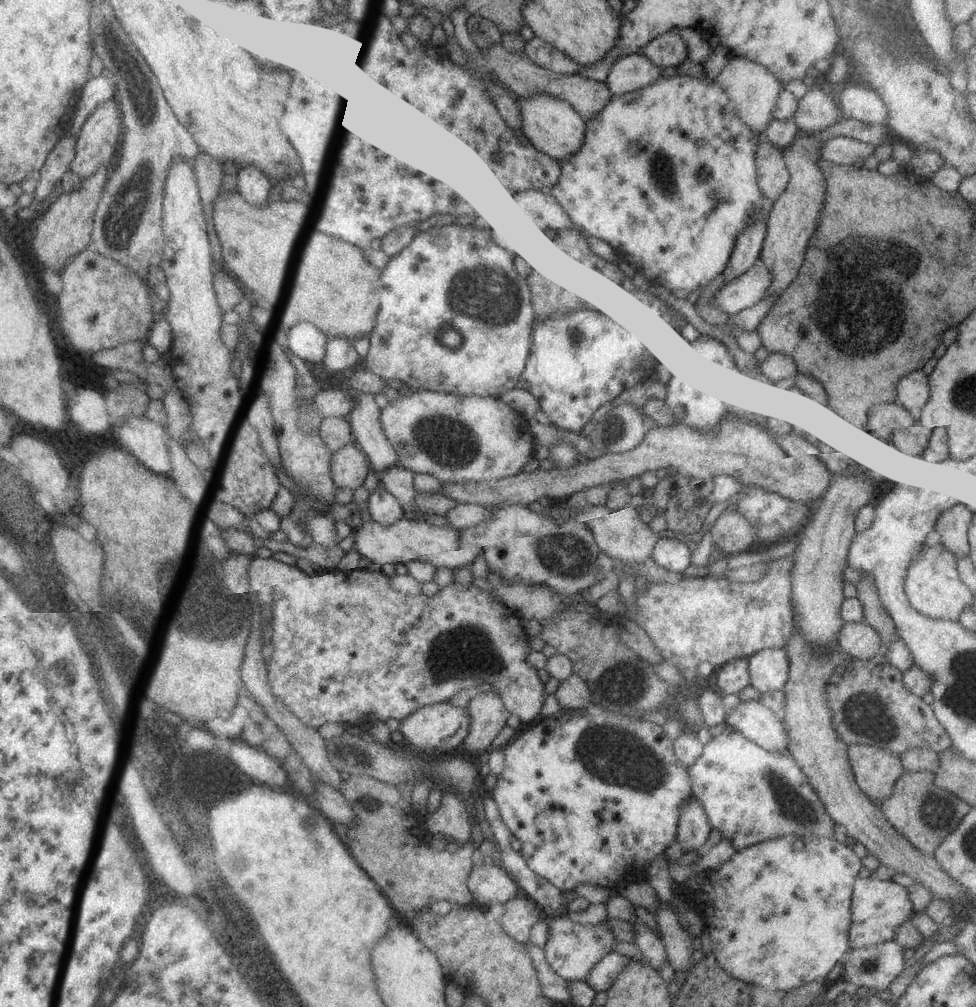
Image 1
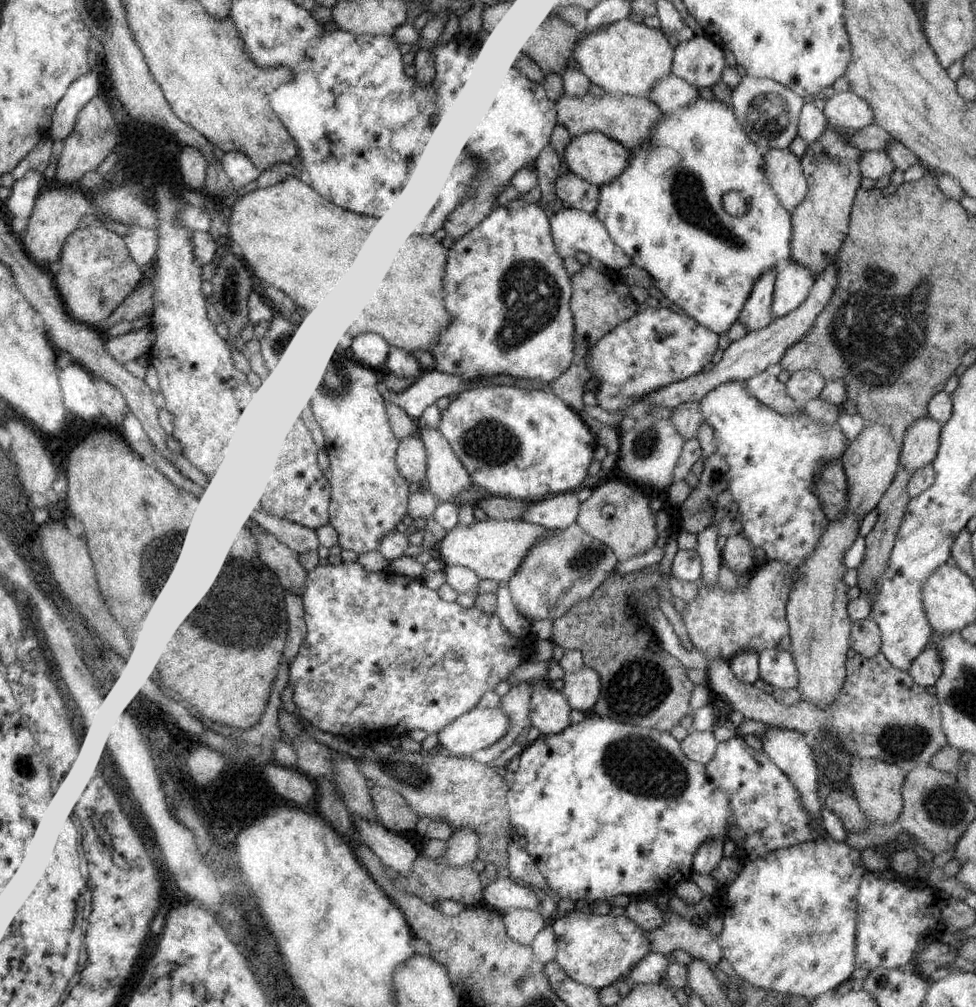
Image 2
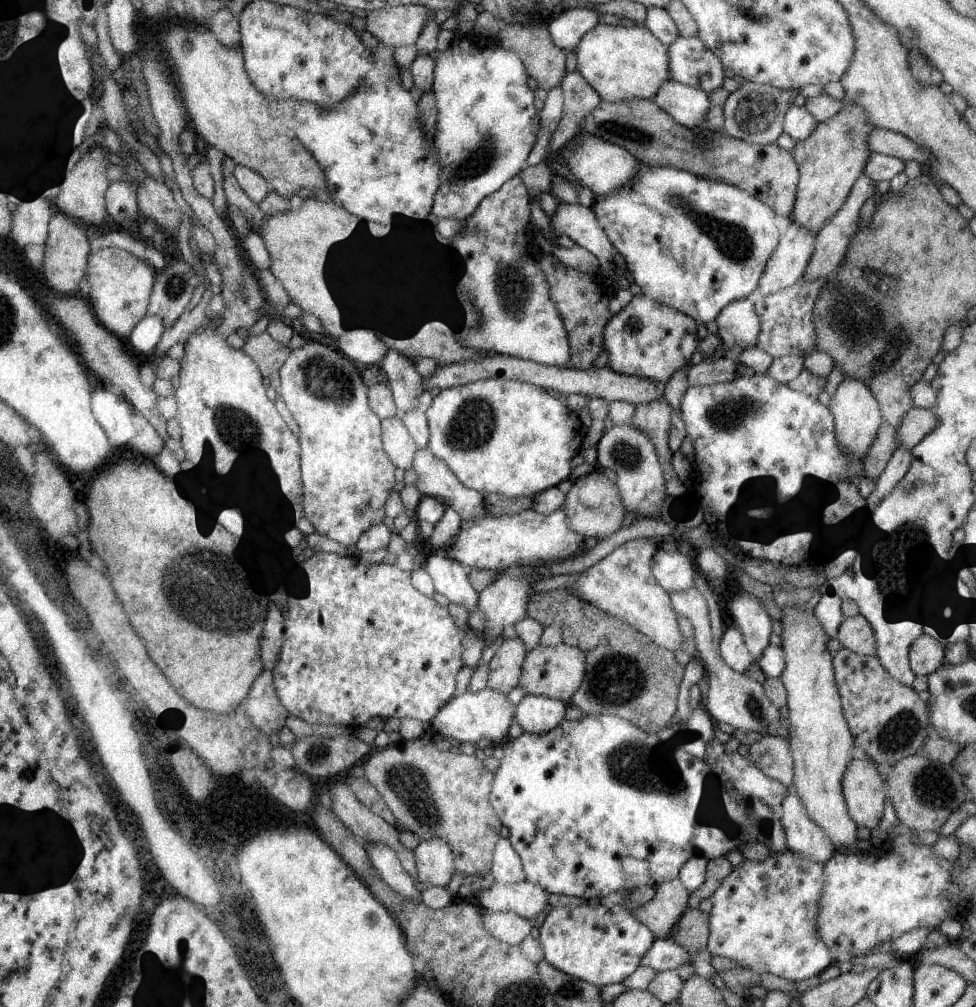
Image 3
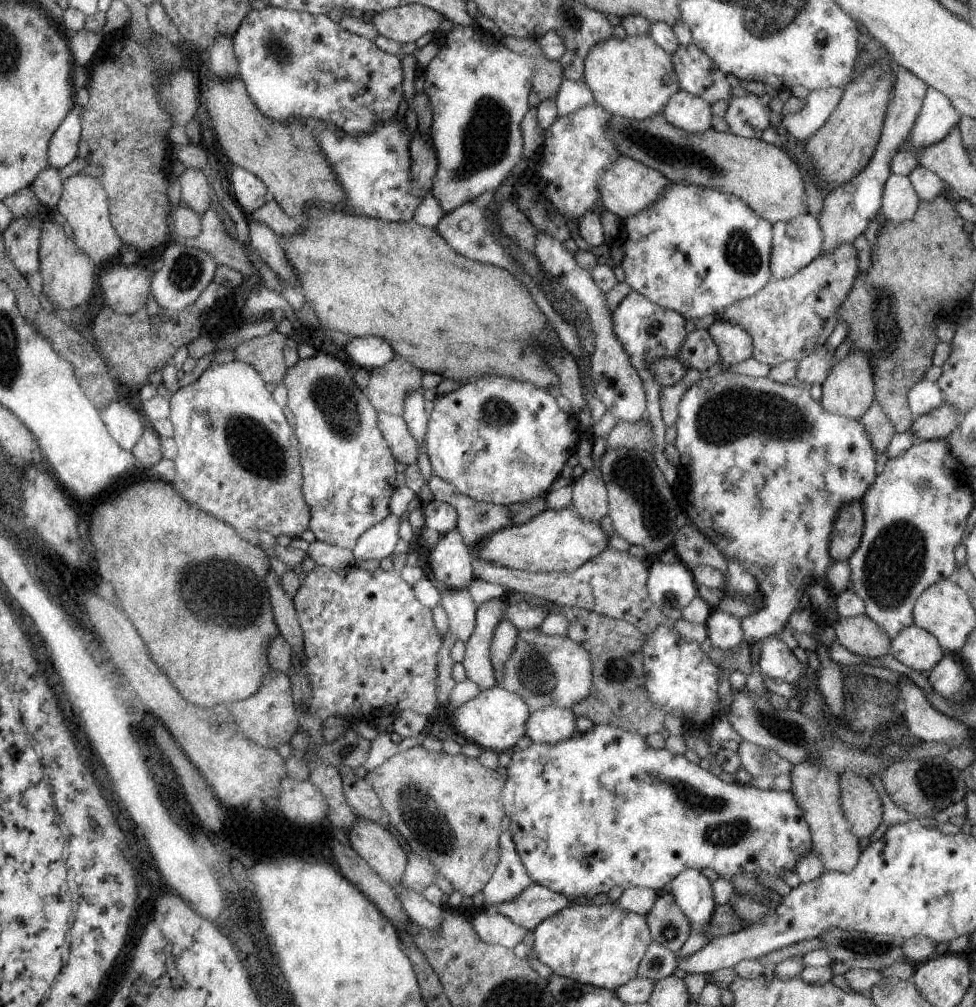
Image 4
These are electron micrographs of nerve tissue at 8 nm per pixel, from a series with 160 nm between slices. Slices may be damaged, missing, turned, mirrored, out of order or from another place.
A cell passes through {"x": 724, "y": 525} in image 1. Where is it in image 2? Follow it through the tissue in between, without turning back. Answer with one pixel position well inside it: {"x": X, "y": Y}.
{"x": 737, "y": 554}

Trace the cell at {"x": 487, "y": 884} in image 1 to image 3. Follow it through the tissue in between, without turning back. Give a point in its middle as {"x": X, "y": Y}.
{"x": 523, "y": 898}

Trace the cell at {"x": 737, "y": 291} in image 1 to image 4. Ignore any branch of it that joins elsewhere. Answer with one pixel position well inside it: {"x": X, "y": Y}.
{"x": 794, "y": 244}

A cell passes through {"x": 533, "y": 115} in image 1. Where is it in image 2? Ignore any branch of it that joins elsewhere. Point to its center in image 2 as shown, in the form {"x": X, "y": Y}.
{"x": 598, "y": 159}

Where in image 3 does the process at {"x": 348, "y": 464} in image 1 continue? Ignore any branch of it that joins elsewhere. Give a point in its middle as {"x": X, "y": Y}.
{"x": 398, "y": 442}

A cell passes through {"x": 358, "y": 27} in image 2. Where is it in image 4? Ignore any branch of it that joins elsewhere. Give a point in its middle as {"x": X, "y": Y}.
{"x": 407, "y": 23}

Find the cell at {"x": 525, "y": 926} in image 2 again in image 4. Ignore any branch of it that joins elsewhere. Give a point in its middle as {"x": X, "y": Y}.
{"x": 494, "y": 928}

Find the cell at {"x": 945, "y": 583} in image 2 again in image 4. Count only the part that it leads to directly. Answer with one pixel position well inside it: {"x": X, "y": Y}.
{"x": 944, "y": 610}

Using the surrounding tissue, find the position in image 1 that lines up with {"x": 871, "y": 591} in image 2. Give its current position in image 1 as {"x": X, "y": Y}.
{"x": 865, "y": 594}

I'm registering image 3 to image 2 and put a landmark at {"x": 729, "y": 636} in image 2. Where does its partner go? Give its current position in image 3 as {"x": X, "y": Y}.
{"x": 717, "y": 629}

